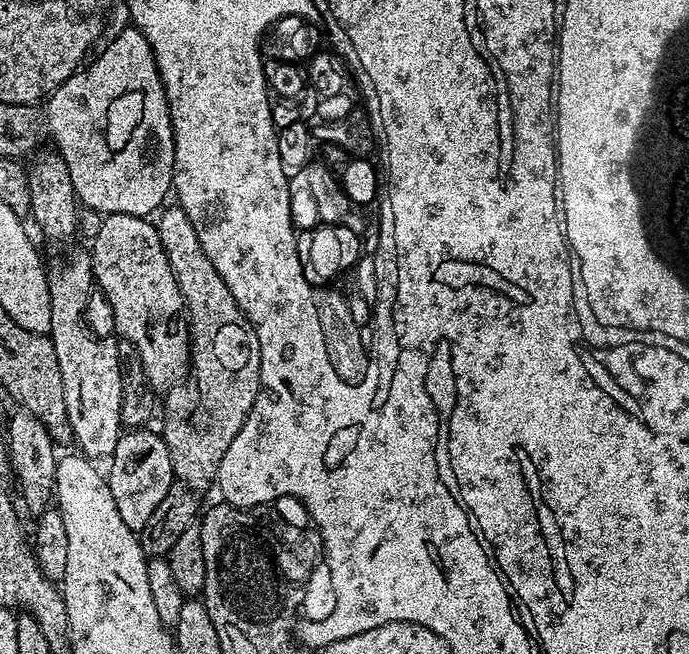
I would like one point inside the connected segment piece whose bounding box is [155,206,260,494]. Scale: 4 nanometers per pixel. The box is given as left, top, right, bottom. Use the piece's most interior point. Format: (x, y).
(203, 414)

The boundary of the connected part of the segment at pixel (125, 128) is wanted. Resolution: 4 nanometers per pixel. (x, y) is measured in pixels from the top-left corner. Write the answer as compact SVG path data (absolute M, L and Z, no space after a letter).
M125 26L108 45L100 52L97 60L89 59L69 80L63 80L53 92L47 97L48 104L48 132L52 135L55 151L68 164L70 170L70 182L74 182L76 199L81 205L93 208L99 214L130 214L131 216L151 217L165 203L167 196L173 191L172 175L174 174L174 130L170 122L170 110L166 102L166 94L162 86L162 78L156 69L154 50L150 42L137 28Z

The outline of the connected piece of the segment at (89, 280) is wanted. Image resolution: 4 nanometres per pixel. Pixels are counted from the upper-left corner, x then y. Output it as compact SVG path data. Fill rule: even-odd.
M87 251L76 252L69 260L56 260L50 264L47 273L50 294L50 330L47 335L52 337L54 354L58 354L58 366L62 369L62 390L66 394L66 414L72 426L72 437L75 443L78 442L83 455L89 458L110 458L122 435L122 370L115 343L103 344L84 321L84 311L92 300L92 288L94 292L91 255Z

